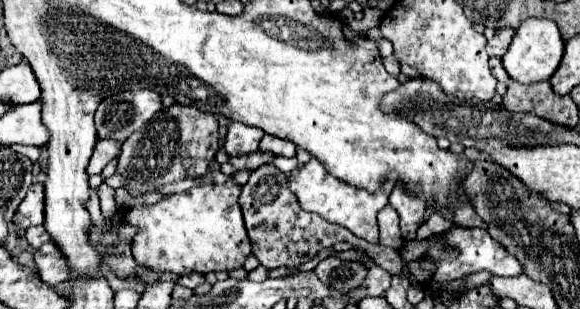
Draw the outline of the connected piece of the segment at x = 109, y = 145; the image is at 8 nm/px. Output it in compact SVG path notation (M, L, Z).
M98 140L96 148L94 148L94 154L90 158L90 164L88 164L88 176L102 174L106 162L116 158L118 152L120 152L118 142L114 142L114 140Z

